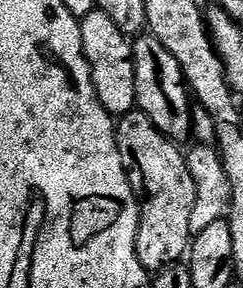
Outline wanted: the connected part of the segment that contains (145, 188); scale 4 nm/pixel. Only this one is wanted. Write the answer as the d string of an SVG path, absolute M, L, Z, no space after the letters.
M134 108L129 114L120 115L117 127L117 147L119 156L123 160L123 168L129 177L133 191L137 193L140 203L141 223L137 233L137 255L143 268L150 272L160 272L167 266L180 263L186 257L191 245L189 221L191 208L195 208L195 180L191 180L191 172L185 163L185 154L177 151L178 148L169 138L157 130L148 116Z

